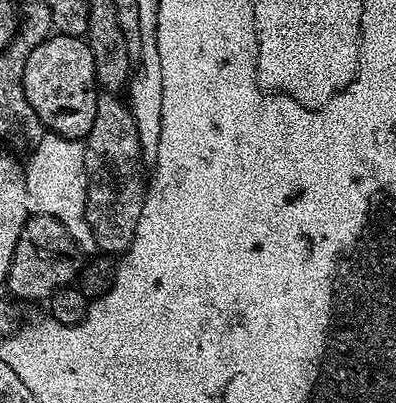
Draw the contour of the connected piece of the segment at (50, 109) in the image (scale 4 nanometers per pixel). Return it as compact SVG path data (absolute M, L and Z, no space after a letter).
M47 36L30 52L24 63L22 90L30 111L38 116L39 122L49 132L69 141L82 141L92 131L100 96L98 86L93 53L87 42L77 37Z

